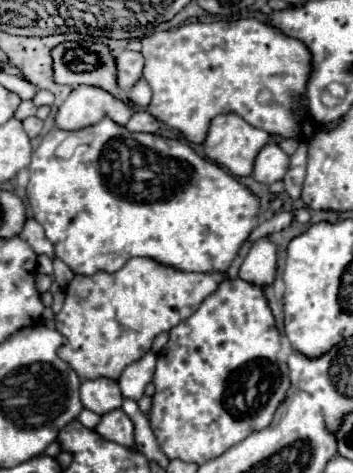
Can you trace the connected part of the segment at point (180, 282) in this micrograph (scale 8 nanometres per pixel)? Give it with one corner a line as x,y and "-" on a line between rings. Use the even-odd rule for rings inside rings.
134,258
128,260
118,272
96,272
94,276
80,276
76,274
66,288
66,300
62,310
54,318
54,328
66,338
66,344
58,348
58,356
70,364
70,368
80,378
112,378
118,380
122,370
142,358
152,340
160,332
168,332
178,322
192,316
198,304
218,290
220,282
226,280
226,272
182,272
174,266
160,264
150,258

